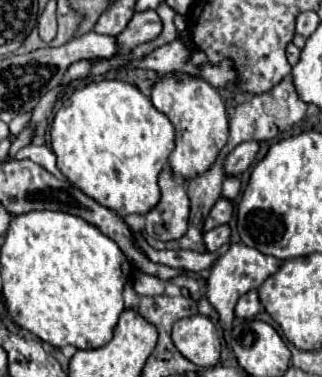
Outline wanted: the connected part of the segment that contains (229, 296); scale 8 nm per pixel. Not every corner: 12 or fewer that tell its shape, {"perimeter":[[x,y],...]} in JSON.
{"perimeter":[[243,243],[219,255],[207,299],[225,327],[237,299],[279,269],[279,259]]}

